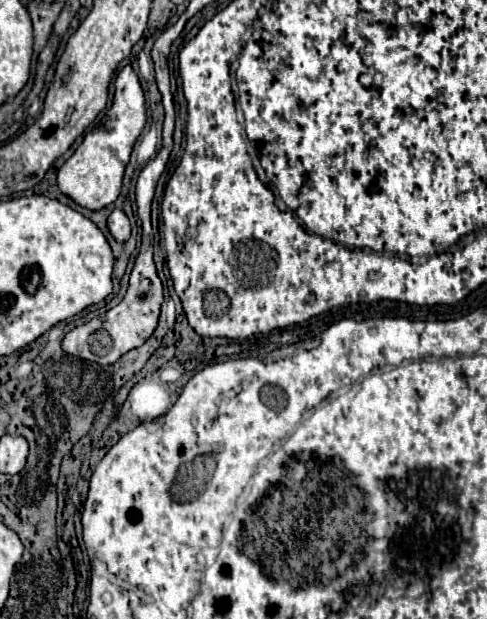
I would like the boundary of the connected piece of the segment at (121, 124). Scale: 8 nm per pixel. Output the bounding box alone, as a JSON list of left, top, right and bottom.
[58,66,146,210]

